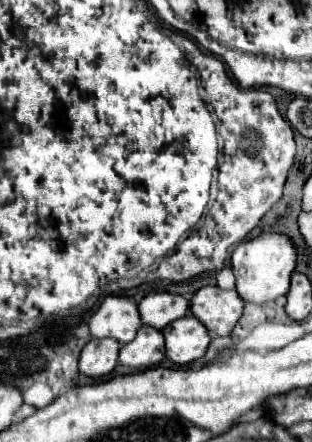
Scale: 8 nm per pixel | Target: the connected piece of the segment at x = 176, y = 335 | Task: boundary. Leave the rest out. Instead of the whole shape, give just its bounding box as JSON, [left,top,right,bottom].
[162,316,210,366]

